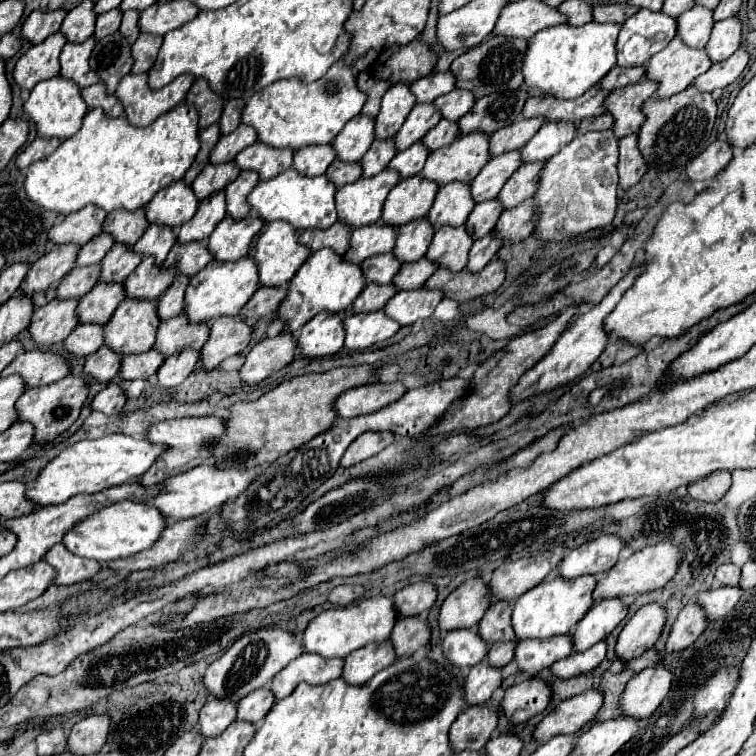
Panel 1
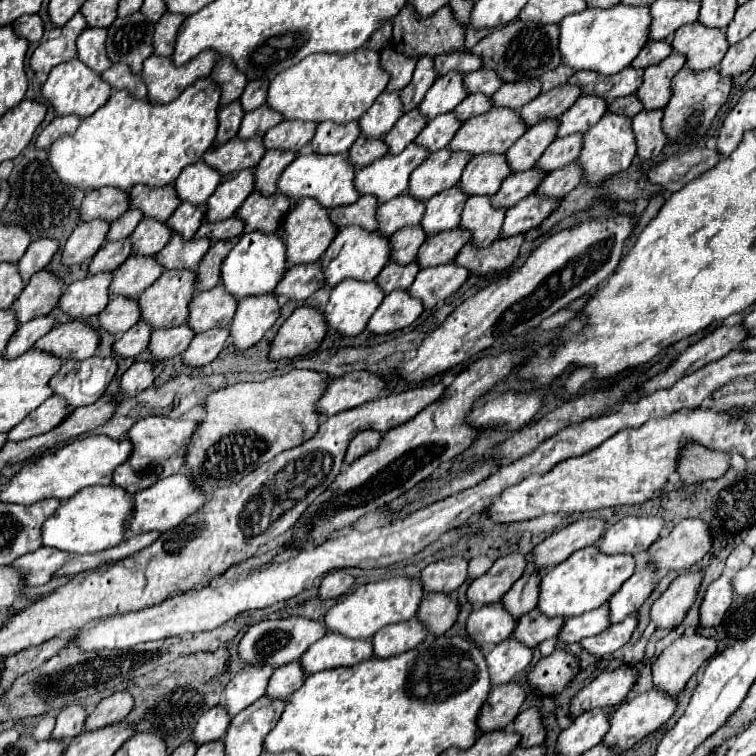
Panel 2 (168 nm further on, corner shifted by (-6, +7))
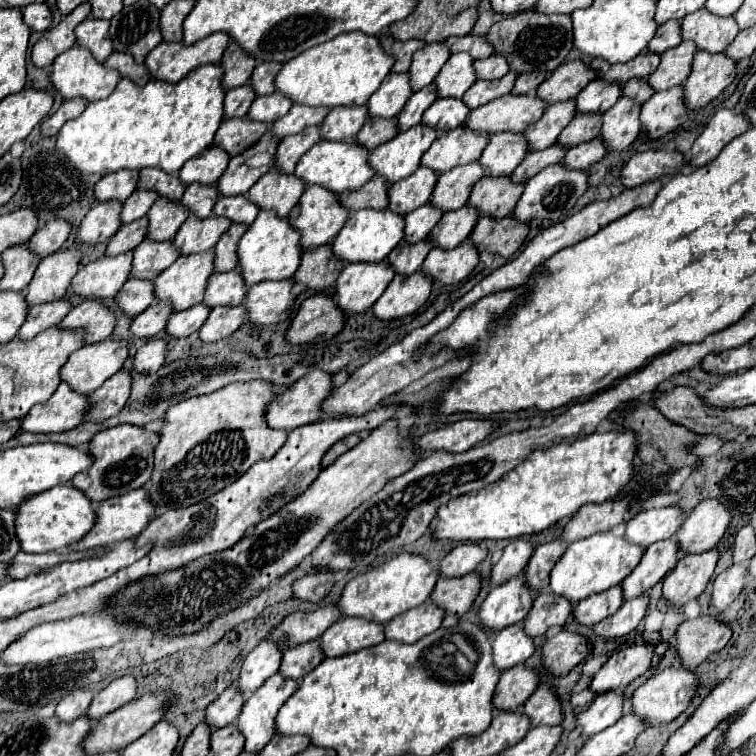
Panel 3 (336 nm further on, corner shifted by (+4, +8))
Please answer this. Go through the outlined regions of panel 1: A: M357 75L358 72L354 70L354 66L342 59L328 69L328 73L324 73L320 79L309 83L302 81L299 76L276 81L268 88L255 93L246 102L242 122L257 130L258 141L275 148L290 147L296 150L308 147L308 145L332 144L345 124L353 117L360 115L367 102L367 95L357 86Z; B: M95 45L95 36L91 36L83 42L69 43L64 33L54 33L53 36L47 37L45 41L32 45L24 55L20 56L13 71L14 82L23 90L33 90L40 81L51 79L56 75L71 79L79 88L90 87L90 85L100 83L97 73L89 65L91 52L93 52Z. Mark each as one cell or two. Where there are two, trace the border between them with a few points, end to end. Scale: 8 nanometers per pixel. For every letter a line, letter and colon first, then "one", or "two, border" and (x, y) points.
A: one
B: two, border (67, 43), (60, 50), (59, 74)

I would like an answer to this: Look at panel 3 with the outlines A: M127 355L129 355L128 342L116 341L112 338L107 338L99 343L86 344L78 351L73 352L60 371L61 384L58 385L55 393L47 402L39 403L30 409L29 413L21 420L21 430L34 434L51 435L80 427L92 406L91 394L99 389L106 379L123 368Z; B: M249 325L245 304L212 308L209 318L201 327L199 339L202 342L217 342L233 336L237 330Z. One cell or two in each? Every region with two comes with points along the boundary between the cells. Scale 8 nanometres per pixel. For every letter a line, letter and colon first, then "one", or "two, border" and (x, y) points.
A: two, border (61, 380), (64, 380), (71, 388), (89, 396)
B: one

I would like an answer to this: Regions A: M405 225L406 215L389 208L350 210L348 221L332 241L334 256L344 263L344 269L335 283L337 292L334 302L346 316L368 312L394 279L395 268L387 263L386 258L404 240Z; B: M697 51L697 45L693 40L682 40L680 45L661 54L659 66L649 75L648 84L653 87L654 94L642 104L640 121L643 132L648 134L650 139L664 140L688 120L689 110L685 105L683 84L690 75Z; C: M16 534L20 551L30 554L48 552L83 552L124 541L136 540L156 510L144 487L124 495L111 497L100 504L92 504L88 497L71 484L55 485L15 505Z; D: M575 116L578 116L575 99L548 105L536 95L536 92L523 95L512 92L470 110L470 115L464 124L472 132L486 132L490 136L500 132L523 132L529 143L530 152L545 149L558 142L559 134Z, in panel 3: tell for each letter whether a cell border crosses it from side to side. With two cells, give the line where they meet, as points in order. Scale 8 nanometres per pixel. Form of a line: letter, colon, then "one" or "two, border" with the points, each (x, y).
A: two, border (385, 260), (369, 262), (348, 261), (344, 263)
B: two, border (682, 84), (668, 88), (654, 92)
C: two, border (93, 505), (95, 520), (92, 527), (79, 540), (70, 543), (67, 550)
D: two, border (548, 105), (537, 120), (521, 131)

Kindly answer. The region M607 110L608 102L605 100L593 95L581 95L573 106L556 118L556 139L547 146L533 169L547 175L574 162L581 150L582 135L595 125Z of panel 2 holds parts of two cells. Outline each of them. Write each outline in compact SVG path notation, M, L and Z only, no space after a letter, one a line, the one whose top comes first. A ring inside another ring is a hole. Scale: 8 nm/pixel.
M581 95L579 99L556 118L556 139L566 138L570 134L583 135L607 113L608 102L593 95Z
M581 133L555 139L550 146L547 146L536 164L533 165L533 169L540 170L547 175L550 172L554 172L554 170L564 168L564 166L571 164L571 162L577 159L577 155L579 155L581 150L581 144Z

